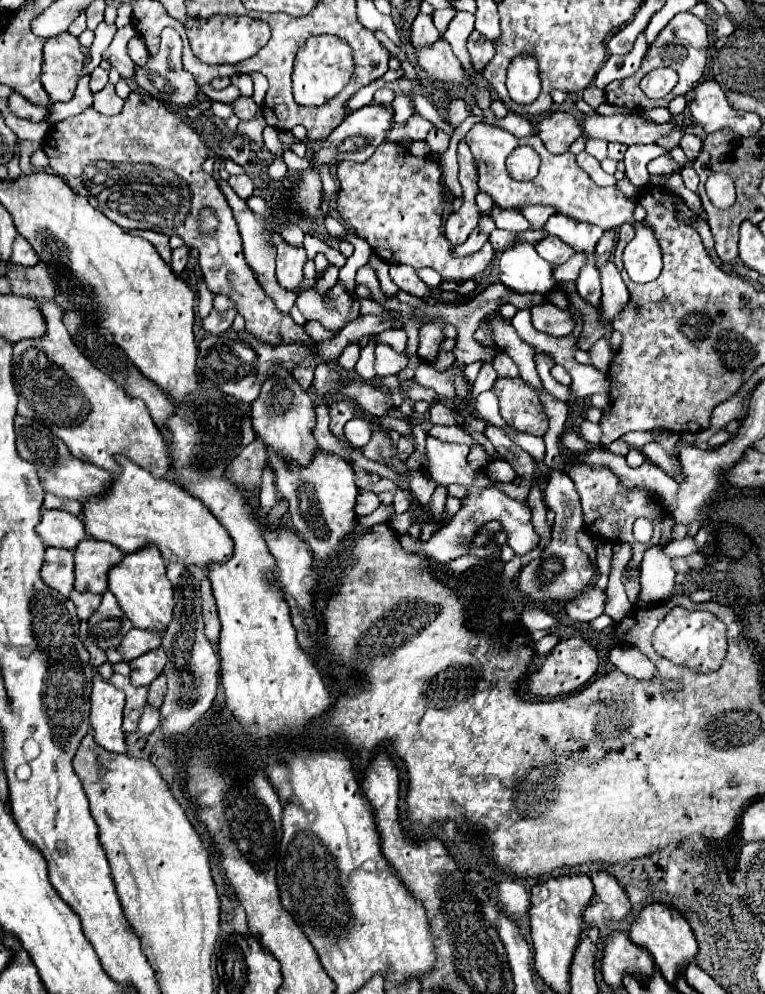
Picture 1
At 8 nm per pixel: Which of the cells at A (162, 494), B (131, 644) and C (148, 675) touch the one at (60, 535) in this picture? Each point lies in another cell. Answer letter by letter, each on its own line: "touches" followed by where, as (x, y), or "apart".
A: touches (83, 526)
B: apart
C: apart

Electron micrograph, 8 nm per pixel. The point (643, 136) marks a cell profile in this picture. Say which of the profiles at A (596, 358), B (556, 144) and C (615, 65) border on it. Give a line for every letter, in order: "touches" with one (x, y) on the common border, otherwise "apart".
A: apart
B: touches (581, 128)
C: apart

